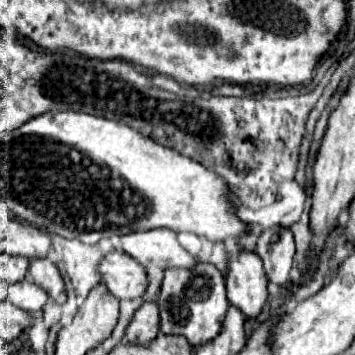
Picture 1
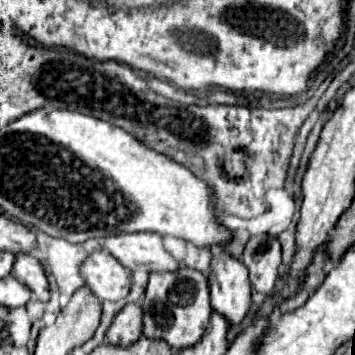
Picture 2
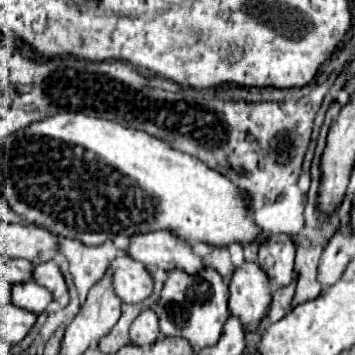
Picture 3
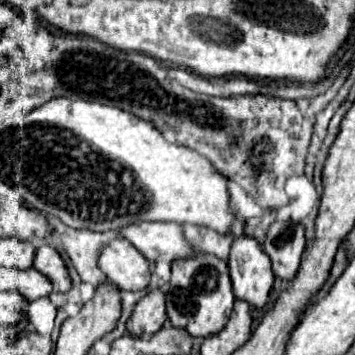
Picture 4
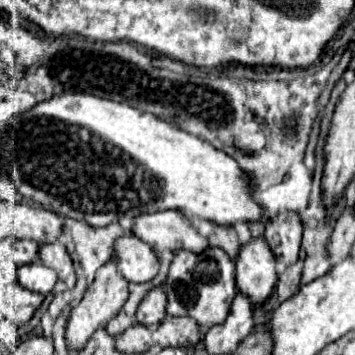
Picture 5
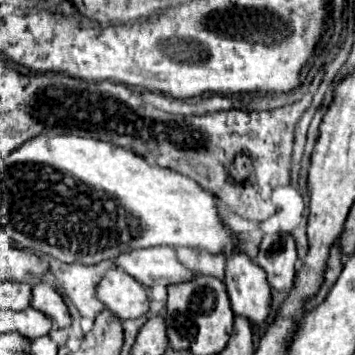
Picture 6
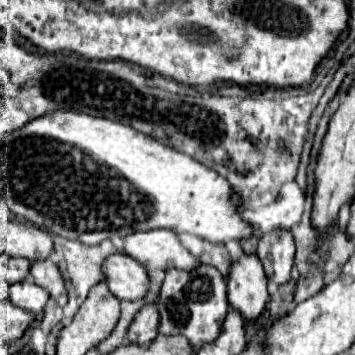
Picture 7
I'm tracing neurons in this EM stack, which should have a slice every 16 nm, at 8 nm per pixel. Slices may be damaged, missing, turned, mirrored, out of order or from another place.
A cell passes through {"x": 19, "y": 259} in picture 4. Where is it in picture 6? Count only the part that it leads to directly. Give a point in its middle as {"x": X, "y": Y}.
{"x": 15, "y": 296}

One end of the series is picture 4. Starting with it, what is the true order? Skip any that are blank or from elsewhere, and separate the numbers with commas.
4, 6, 2, 1, 7, 5, 3

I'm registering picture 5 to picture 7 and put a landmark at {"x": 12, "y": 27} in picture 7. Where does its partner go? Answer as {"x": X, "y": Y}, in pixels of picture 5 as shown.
{"x": 18, "y": 9}

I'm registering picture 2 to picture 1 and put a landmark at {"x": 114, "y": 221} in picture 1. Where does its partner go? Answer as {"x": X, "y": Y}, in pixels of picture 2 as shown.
{"x": 102, "y": 223}

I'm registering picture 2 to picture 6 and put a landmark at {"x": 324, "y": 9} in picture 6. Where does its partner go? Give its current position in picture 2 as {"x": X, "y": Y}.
{"x": 338, "y": 16}

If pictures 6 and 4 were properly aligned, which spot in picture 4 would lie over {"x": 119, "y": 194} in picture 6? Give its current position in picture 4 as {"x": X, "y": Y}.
{"x": 134, "y": 166}

